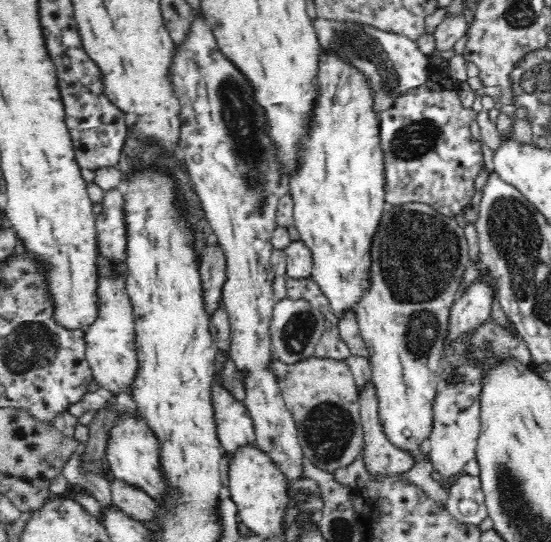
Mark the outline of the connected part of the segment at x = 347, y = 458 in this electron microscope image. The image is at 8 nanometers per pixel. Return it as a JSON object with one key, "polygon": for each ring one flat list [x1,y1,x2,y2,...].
{"polygon":[[315,355,292,364,282,386,282,394,299,430,307,462,328,474,338,473,355,464,364,444,362,405,348,364]]}

